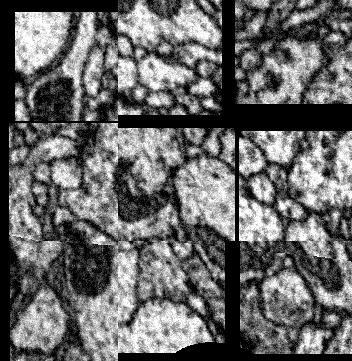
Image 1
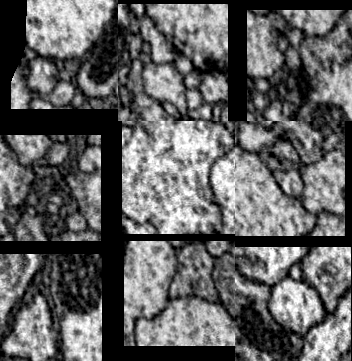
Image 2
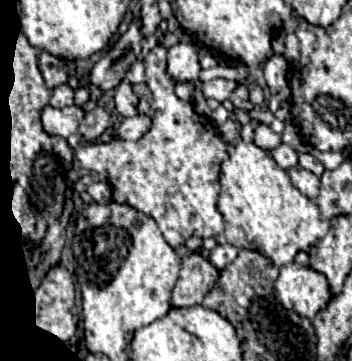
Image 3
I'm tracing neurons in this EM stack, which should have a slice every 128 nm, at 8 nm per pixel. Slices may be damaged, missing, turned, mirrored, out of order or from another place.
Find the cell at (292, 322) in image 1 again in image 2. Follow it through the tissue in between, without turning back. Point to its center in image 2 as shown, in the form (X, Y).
(296, 305)

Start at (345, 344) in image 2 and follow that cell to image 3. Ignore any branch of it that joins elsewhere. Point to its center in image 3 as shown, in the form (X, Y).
(341, 318)

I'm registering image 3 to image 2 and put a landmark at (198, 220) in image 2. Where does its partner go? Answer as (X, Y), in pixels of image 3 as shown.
(200, 226)

